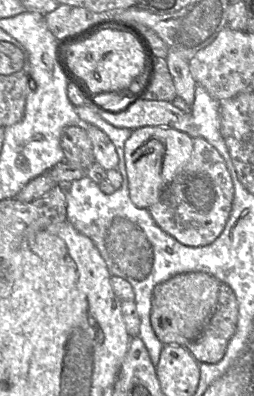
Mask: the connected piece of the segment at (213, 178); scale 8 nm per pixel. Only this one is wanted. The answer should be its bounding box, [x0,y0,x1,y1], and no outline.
[147,136,234,247]

